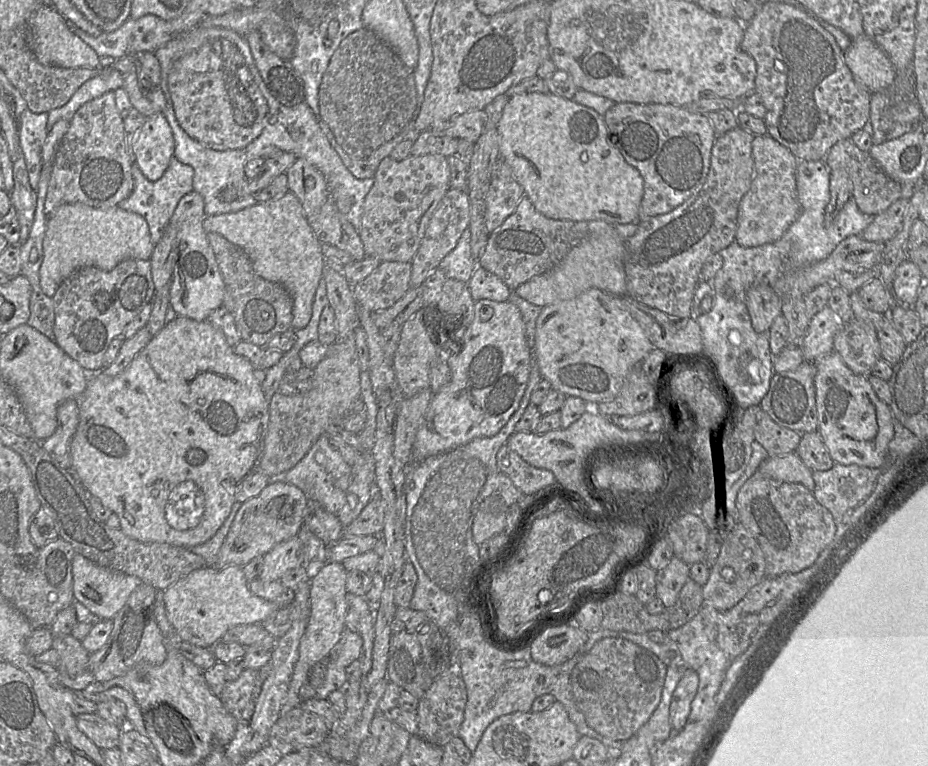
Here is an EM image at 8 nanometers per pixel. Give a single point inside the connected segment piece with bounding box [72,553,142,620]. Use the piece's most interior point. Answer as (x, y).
(104, 592)

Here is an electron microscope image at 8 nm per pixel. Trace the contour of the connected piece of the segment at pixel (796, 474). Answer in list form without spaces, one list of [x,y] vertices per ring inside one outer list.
[[[795,452],[768,457],[761,463],[758,471],[771,479],[799,483],[811,492],[814,490],[812,471]]]

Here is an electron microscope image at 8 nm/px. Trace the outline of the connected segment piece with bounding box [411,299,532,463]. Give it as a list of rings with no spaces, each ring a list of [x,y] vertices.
[[[488,299],[476,301],[473,320],[463,331],[461,350],[447,361],[451,370],[451,380],[433,394],[417,430],[411,451],[411,462],[420,462],[453,450],[476,438],[496,435],[520,404],[531,372],[531,359],[532,349],[527,342],[525,323],[518,307],[509,301],[496,302]]]

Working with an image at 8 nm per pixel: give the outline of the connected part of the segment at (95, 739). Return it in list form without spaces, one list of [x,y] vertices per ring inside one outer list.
[[[96,713],[76,716],[78,729],[100,750],[118,748],[123,728],[107,722]]]

